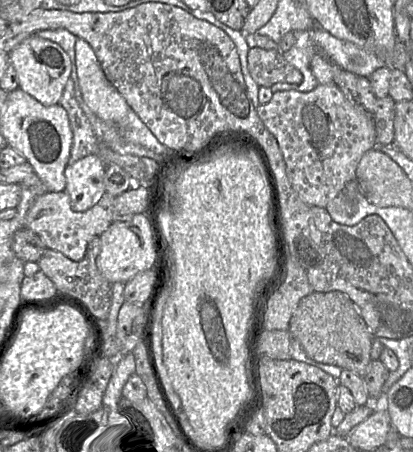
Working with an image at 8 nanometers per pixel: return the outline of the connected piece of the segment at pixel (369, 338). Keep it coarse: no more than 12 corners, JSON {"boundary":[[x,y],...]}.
{"boundary":[[311,292],[288,331],[311,359],[365,376],[374,337],[346,294]]}

